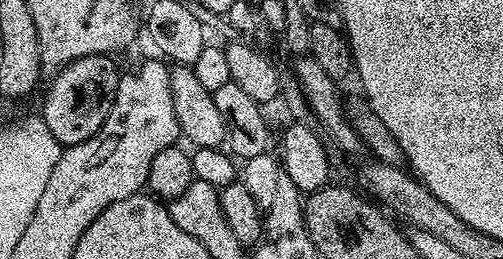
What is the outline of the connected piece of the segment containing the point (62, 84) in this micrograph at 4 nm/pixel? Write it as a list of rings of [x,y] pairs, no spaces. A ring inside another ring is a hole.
[[[109,55],[82,57],[64,66],[53,77],[50,92],[46,96],[40,116],[56,142],[63,147],[76,146],[84,143],[88,138],[96,135],[106,116],[113,106],[113,98],[117,92],[120,70],[117,69],[115,59]]]

